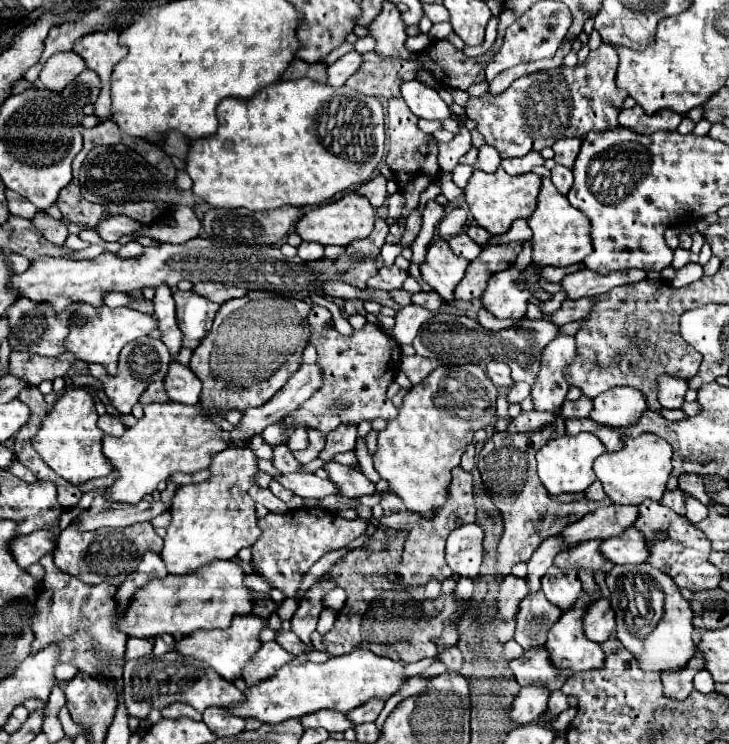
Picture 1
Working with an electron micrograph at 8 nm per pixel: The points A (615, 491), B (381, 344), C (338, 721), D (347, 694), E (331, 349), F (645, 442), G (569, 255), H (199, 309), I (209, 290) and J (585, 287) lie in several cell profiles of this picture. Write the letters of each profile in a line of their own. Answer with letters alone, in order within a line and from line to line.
A F
B E
C
D
G
H
I
J

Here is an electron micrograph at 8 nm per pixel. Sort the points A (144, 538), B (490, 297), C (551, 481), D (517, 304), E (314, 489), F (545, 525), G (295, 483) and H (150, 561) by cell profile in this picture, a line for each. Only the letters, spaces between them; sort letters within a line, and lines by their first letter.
A
B D
C
E G
F
H

